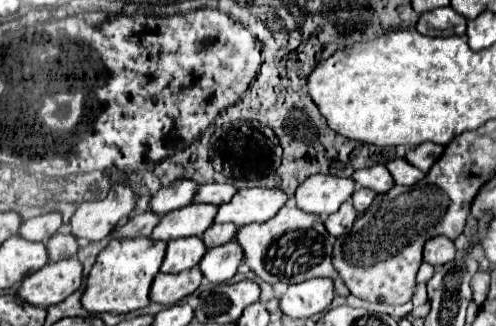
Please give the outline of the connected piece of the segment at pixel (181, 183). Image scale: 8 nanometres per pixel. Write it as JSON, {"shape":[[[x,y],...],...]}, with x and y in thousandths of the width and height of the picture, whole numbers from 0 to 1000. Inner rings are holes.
{"shape":[[[367,546],[367,552],[355,552],[347,558],[343,571],[331,571],[323,577],[310,601],[306,601],[306,620],[302,620],[302,638],[315,650],[315,656],[335,656],[343,644],[359,644],[367,632],[379,632],[391,601],[395,601],[395,583],[399,583],[399,564],[391,552],[379,552],[379,546]]]}

